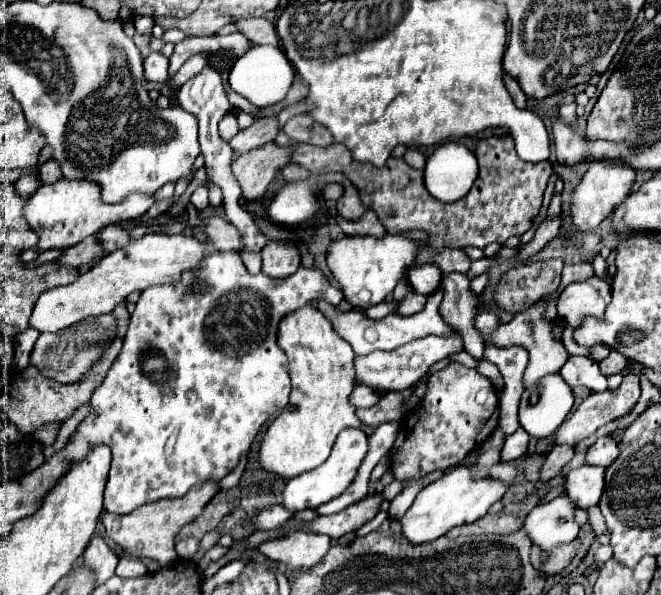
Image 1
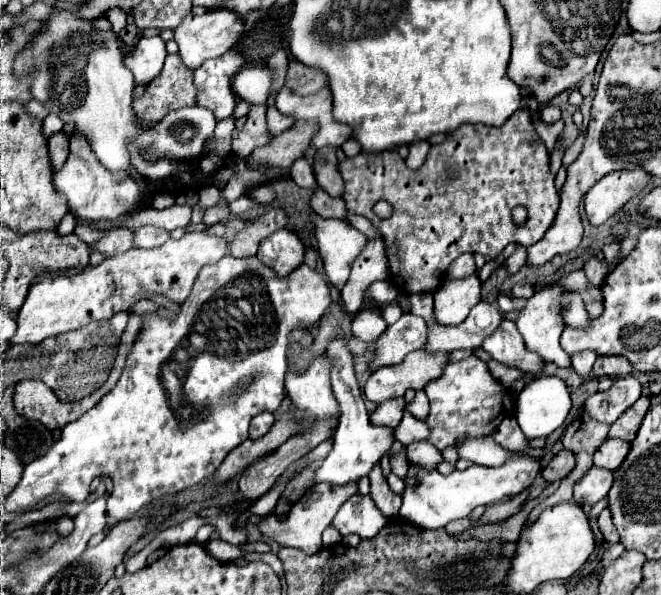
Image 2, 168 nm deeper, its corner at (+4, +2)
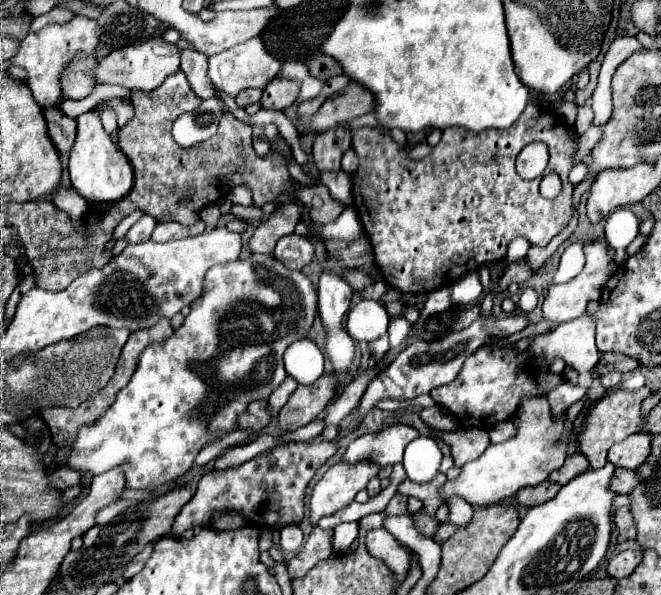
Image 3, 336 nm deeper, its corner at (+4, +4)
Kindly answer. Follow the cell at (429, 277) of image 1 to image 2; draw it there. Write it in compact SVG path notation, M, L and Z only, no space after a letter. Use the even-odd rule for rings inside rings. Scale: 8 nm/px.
M518 110L500 128L490 128L484 124L462 124L442 144L434 144L428 152L426 162L418 170L410 170L396 150L386 150L382 154L358 154L340 162L340 174L344 178L344 202L348 212L366 216L382 234L386 260L392 276L392 284L406 294L434 292L444 280L448 266L460 254L482 254L494 260L510 242L522 246L532 246L544 238L546 230L554 224L560 196L554 188L554 174L550 172L548 150L534 130L530 110ZM378 200L392 204L390 218L378 218L372 206ZM524 206L528 218L522 226L514 224L512 210Z

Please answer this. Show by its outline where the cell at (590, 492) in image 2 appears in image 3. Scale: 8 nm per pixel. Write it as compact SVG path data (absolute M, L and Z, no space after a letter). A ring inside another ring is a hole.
M618 468L616 474L612 476L608 488L612 488L612 492L616 492L616 494L628 494L636 484L638 484L638 478L636 478L634 470Z

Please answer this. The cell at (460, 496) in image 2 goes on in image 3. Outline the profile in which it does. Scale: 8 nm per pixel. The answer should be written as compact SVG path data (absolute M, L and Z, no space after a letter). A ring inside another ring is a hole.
M524 396L514 414L514 422L518 424L514 438L500 444L490 444L478 460L462 466L462 472L456 480L448 480L440 488L444 504L448 504L452 496L458 496L472 506L492 506L506 498L512 498L524 486L538 486L548 478L552 470L558 470L564 464L572 426L566 432L564 416L558 422L552 420L546 396Z

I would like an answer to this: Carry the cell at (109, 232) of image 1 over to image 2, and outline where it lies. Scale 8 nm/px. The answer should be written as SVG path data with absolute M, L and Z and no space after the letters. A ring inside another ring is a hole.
M144 226L134 232L134 246L138 248L156 248L164 244L170 238L168 230L156 228L156 226Z

